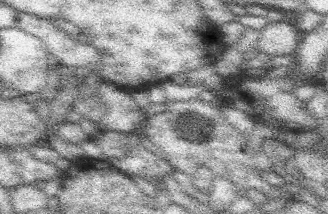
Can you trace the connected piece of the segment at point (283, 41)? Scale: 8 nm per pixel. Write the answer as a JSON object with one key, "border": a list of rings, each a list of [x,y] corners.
{"border":[[[264,20],[257,53],[270,57],[293,54],[304,36],[302,30],[288,20]]]}

